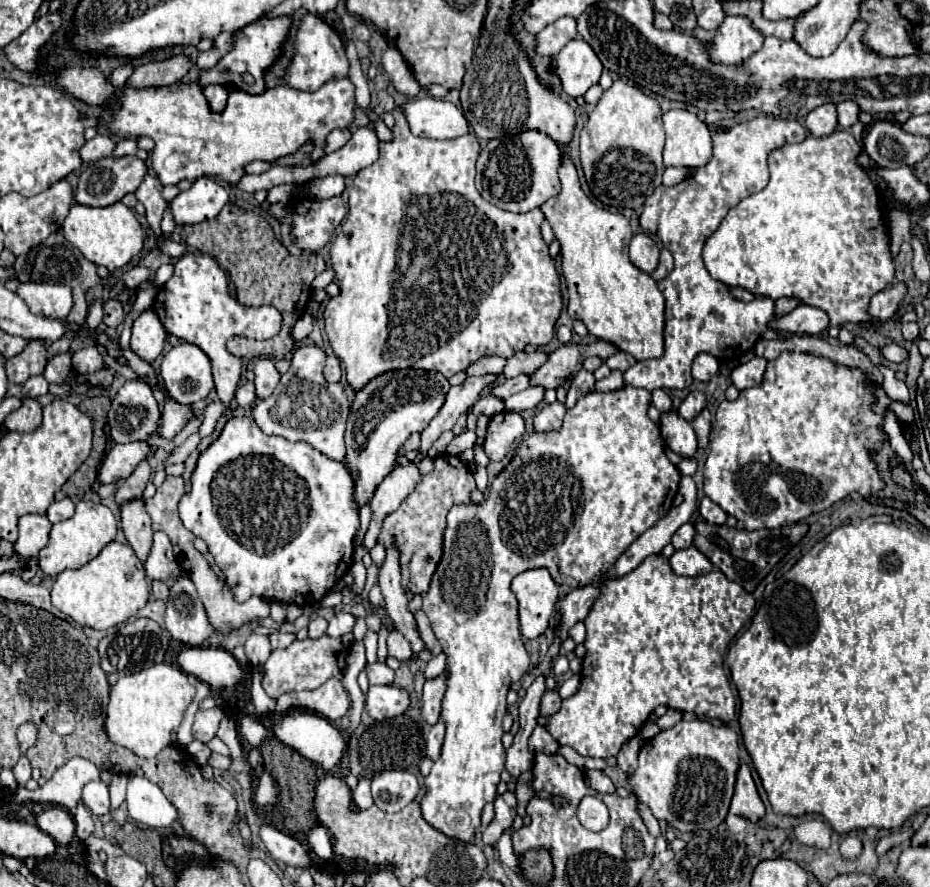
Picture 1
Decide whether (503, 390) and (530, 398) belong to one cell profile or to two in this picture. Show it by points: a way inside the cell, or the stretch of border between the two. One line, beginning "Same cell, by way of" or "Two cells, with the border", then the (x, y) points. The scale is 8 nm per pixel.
Two cells, with the border (504, 400), (507, 399), (507, 397), (514, 395), (515, 393), (519, 393), (519, 391), (524, 391), (525, 389), (528, 389), (531, 386)

